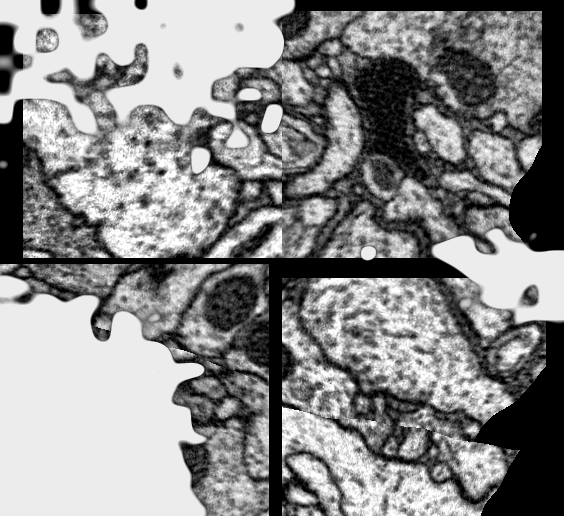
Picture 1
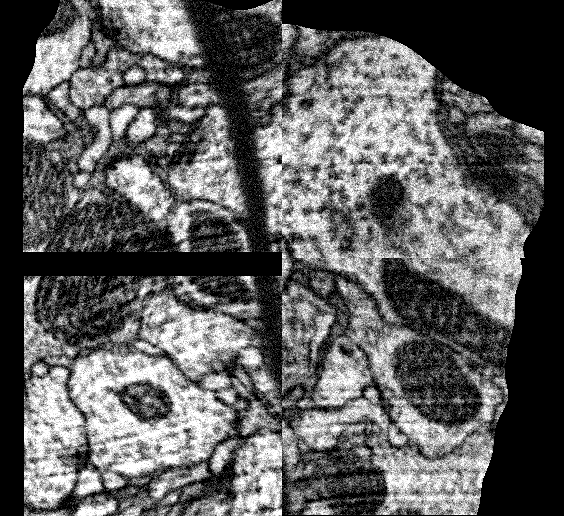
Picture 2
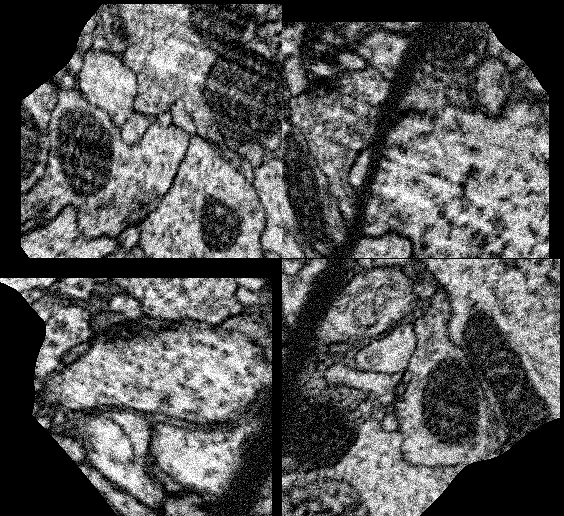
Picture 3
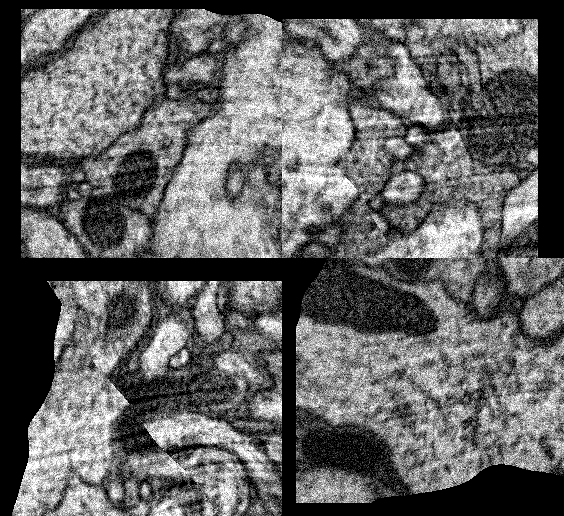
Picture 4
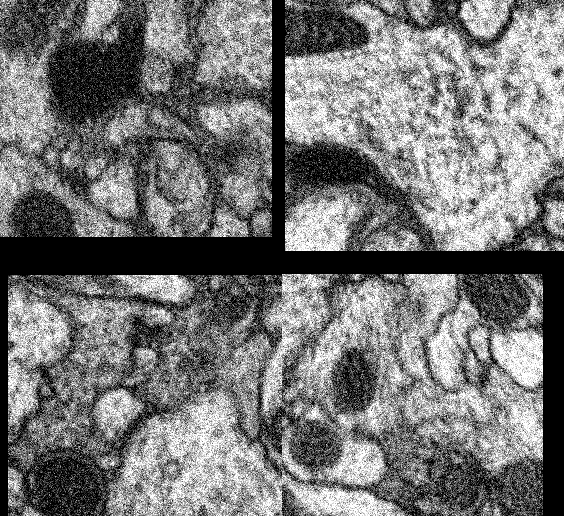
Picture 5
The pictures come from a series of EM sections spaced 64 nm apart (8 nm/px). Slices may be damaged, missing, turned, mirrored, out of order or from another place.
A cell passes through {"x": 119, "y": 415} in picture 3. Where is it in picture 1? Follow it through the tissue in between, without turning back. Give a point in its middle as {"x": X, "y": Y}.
{"x": 511, "y": 350}

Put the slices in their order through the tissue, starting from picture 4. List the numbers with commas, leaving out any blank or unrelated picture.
4, 1, 5, 3, 2

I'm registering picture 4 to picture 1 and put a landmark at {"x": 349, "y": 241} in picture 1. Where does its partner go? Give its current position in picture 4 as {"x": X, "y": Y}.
{"x": 36, "y": 137}

